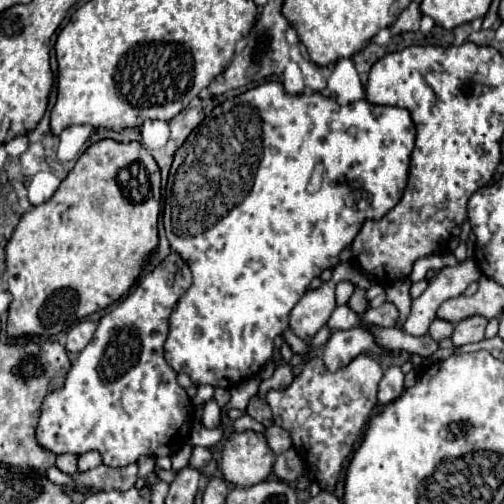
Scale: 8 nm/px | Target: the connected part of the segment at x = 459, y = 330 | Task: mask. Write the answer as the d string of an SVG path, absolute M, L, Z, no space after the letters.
M472 315L472 317L466 317L462 321L458 321L454 325L454 333L452 333L452 343L456 347L460 345L466 345L466 343L478 343L484 339L484 329L486 329L486 317L482 315Z

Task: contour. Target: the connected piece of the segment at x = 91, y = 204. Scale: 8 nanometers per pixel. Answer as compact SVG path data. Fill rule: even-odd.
M104 139L98 141L94 145L90 145L76 161L74 169L68 173L68 177L60 183L60 187L56 189L54 197L50 197L48 201L32 207L30 211L26 211L22 215L22 219L18 221L10 243L6 243L6 271L8 271L8 291L12 293L12 303L8 309L8 321L6 321L6 333L8 337L50 337L50 335L58 335L60 331L72 327L74 323L78 323L82 317L92 315L108 305L112 305L114 301L118 301L134 283L134 279L140 275L142 265L148 261L148 255L156 249L158 245L158 213L160 213L160 169L154 161L154 157L150 155L148 149L144 149L140 143L132 141L132 143L116 143L112 139Z

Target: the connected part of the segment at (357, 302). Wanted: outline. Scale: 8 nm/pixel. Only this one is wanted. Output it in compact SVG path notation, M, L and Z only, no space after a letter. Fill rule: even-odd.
M356 287L354 293L352 293L352 297L350 297L350 301L348 301L348 305L350 305L356 313L364 313L364 311L370 307L370 301L366 299L366 289Z

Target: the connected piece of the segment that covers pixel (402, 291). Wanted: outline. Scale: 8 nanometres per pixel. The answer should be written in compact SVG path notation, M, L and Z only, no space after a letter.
M398 281L386 287L386 297L392 301L398 311L400 311L400 323L408 317L408 307L410 307L410 297L408 297L408 281Z

